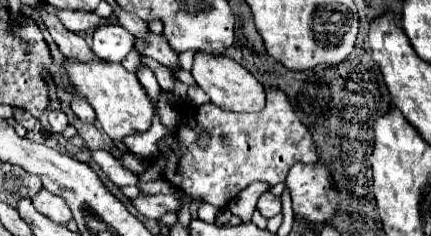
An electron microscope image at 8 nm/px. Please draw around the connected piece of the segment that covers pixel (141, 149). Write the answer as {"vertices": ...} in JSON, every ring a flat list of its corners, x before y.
{"vertices":[[141,65,135,71,139,83,143,85,149,101,153,103,155,115,151,121,151,127,143,133,129,135,123,139,123,145,137,157,143,157,147,163,157,163,159,157,165,157,165,169,163,177,183,193,191,195,191,199,201,199,203,203,211,203,219,211,229,205,229,201,247,185,255,181,263,181,269,185,269,189,277,183,283,183,289,169,295,163,317,163,317,145,307,131,307,127,297,119,287,95,275,87,264,85,267,105,259,113,231,113,225,109,219,109,215,105,201,105,201,107,187,107,185,111,193,113,197,125,193,125,193,131,197,137,201,133,209,135,207,147,197,147,197,141,189,147,183,147,179,141,177,131,167,129,161,123,161,117,157,113,157,101,159,101,159,83,153,75,153,71,145,65]]}

